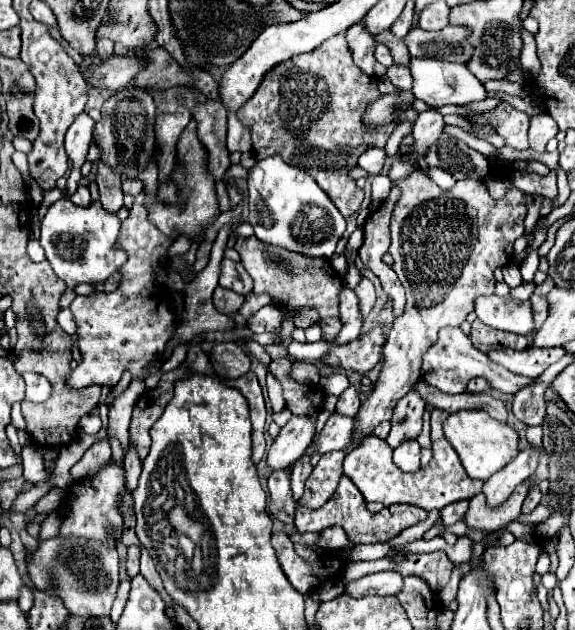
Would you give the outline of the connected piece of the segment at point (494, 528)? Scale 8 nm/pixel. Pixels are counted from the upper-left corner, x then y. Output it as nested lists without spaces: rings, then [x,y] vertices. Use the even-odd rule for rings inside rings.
[[[524,482],[520,486],[516,486],[516,490],[512,492],[512,498],[508,498],[508,502],[490,508],[484,494],[476,494],[476,498],[470,500],[468,512],[464,514],[464,524],[472,530],[482,530],[482,532],[500,532],[508,522],[516,520],[520,516],[520,508],[522,502],[528,494],[530,482]]]

